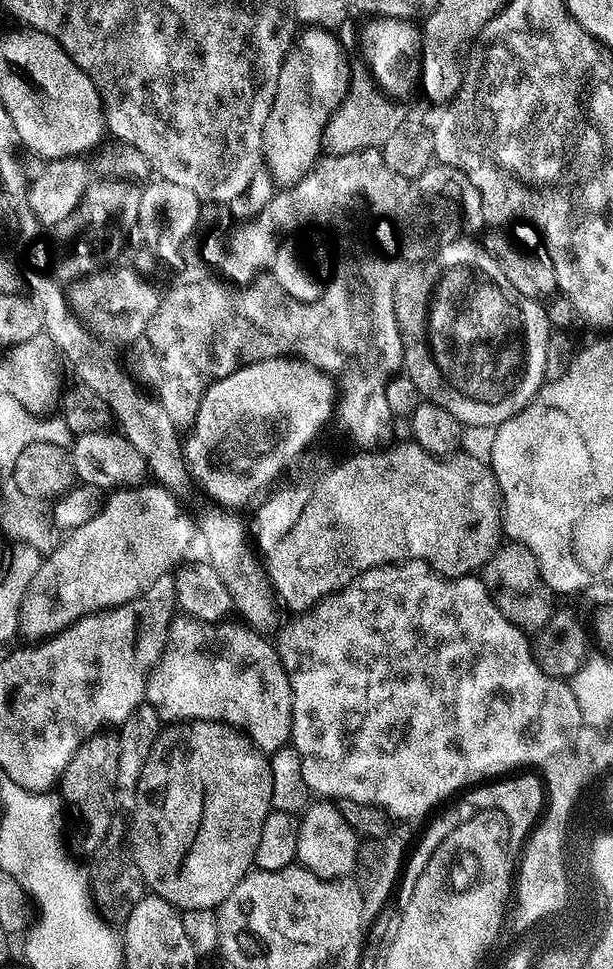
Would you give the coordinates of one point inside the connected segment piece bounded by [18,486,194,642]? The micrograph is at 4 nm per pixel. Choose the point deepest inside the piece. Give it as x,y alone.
137,536

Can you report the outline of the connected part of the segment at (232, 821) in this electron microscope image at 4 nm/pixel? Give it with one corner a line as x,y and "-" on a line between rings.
219,720
191,721
185,727
184,744
180,744
176,728
179,727
161,727
136,783
136,809
128,824
130,860
151,895
160,896
184,912
215,910
255,865
258,834
262,832
262,822
273,811
269,757
240,729

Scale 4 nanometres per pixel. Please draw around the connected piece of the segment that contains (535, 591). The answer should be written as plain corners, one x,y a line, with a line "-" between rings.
508,542
497,548
491,560
482,569
482,579
488,588
492,604
498,606
502,614
506,614
511,624
517,624
525,630
539,630
553,619
553,593
544,584
536,556
527,546

